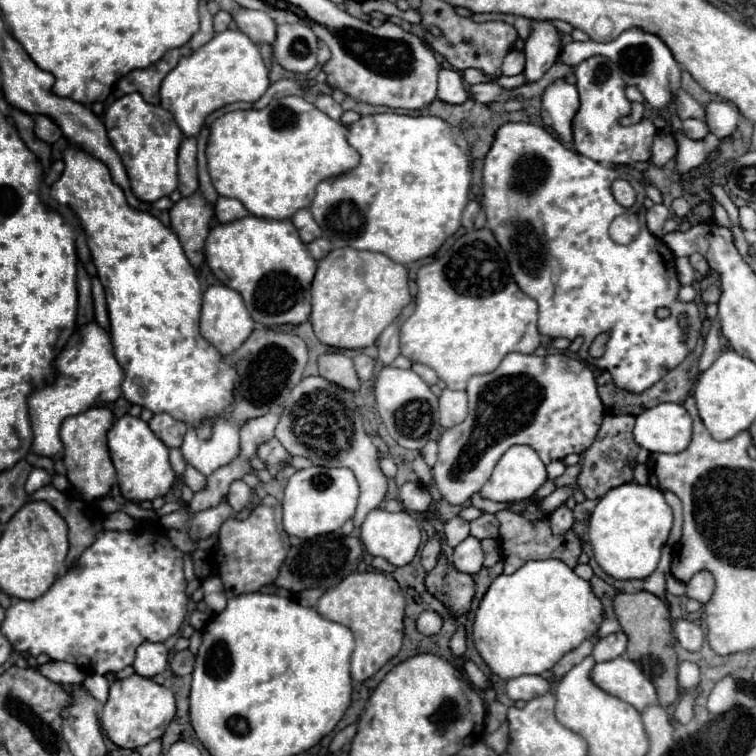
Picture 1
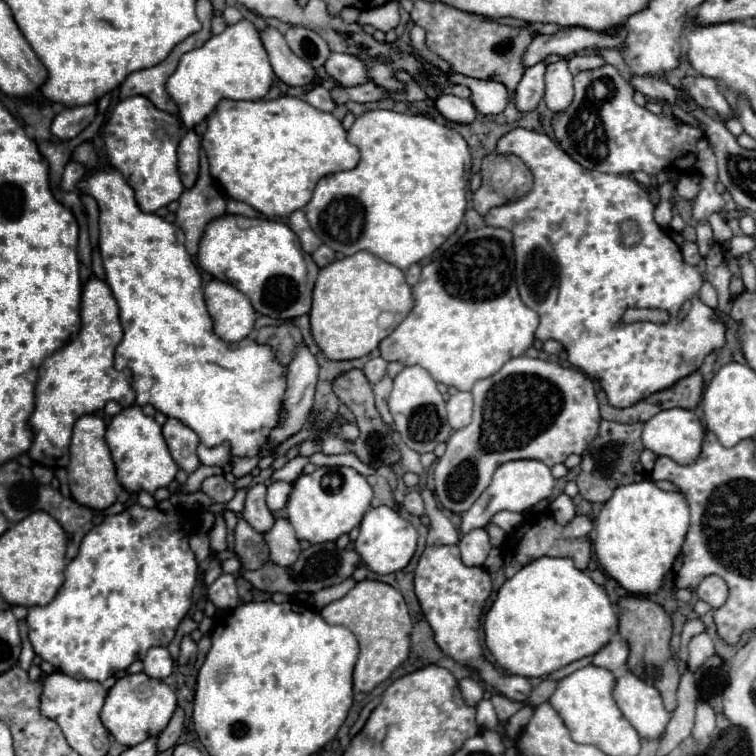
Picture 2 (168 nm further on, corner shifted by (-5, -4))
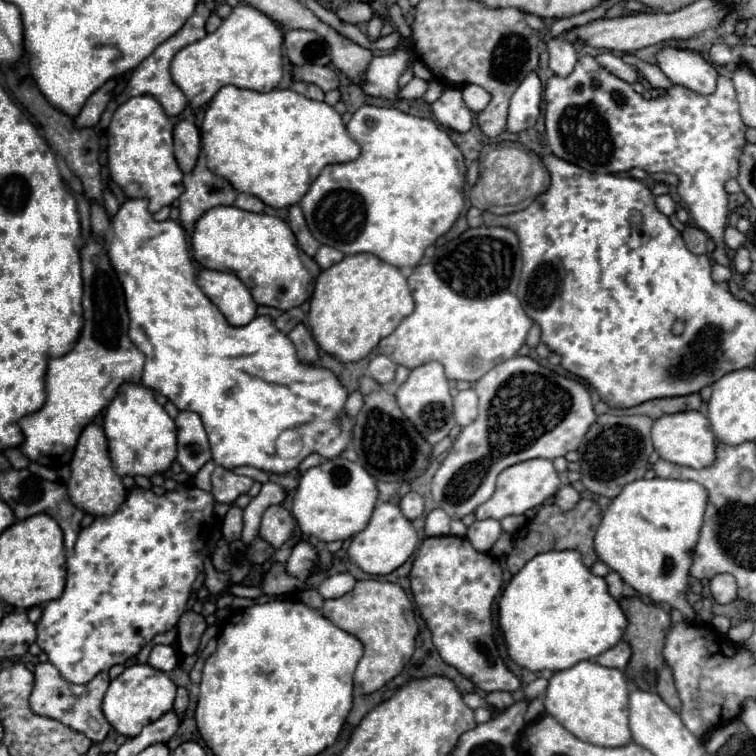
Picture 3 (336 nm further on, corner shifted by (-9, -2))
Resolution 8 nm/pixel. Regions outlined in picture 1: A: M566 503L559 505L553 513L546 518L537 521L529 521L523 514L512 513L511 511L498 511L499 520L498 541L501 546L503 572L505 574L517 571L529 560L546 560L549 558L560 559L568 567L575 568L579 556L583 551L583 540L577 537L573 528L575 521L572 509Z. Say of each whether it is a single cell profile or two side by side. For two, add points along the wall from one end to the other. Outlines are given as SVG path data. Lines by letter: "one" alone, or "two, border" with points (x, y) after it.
A: two, border (547, 517), (550, 529), (556, 535), (570, 530)

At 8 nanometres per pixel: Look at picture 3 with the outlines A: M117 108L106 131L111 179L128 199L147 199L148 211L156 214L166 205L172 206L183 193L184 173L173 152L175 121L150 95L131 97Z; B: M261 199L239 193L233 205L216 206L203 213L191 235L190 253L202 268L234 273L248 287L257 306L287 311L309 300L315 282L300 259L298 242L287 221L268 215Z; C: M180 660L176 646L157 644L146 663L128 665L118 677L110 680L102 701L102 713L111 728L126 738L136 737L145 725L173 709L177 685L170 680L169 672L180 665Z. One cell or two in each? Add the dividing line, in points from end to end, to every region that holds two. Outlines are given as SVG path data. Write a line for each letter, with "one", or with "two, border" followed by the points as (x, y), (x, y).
A: one
B: two, border (232, 205), (251, 212), (262, 212)
C: two, border (147, 662), (158, 668), (168, 674)

